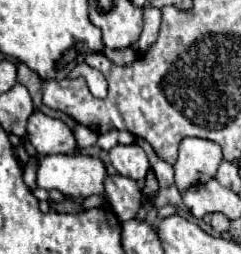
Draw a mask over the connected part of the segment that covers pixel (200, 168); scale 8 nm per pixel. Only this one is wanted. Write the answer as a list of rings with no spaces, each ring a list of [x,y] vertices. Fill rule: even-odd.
[[[185,138],[179,146],[179,158],[175,162],[175,186],[185,192],[197,184],[205,184],[215,178],[221,164],[221,148],[203,138]]]

